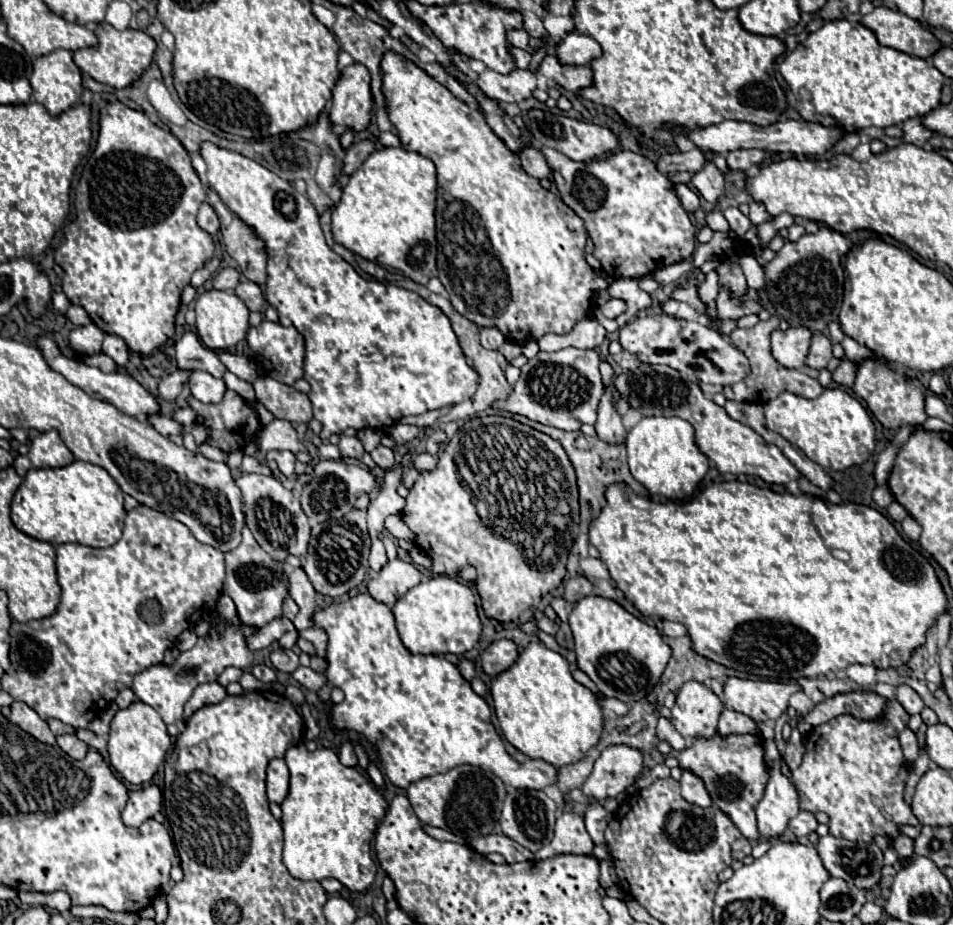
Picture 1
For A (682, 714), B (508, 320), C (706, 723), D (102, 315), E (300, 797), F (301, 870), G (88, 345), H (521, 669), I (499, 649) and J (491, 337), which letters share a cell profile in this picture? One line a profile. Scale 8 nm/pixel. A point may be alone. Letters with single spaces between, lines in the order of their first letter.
A C
B
D
E F
G
H
I
J

